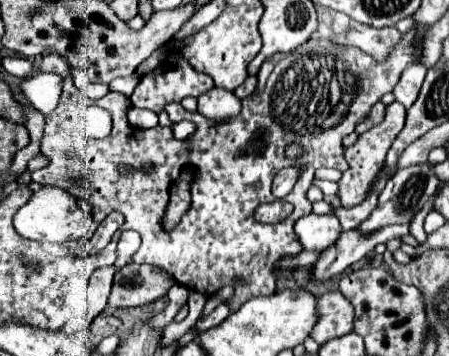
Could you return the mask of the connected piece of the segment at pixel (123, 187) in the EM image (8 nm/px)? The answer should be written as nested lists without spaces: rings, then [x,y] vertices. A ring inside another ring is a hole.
[[[416,27],[402,35],[400,45],[390,55],[390,61],[378,65],[370,55],[360,53],[354,47],[334,45],[324,41],[322,47],[294,51],[282,59],[266,81],[266,87],[246,99],[242,99],[242,111],[224,123],[214,123],[202,117],[198,111],[190,113],[180,103],[166,105],[166,113],[174,123],[184,119],[196,125],[190,139],[176,139],[172,127],[134,129],[122,119],[112,121],[112,131],[106,139],[94,139],[80,131],[78,121],[74,123],[74,111],[88,105],[106,109],[112,117],[126,117],[124,95],[110,91],[106,97],[90,101],[80,89],[74,87],[68,65],[58,55],[46,55],[40,69],[52,71],[64,77],[62,97],[58,107],[46,117],[46,129],[40,145],[40,153],[48,159],[48,165],[32,173],[32,181],[42,185],[62,185],[62,173],[88,173],[90,177],[90,203],[96,213],[108,215],[118,211],[124,215],[124,225],[112,241],[96,255],[96,267],[112,265],[116,259],[116,243],[124,229],[134,229],[142,237],[140,249],[134,253],[134,263],[150,263],[166,269],[178,283],[194,291],[214,295],[220,287],[232,285],[234,297],[228,301],[232,311],[238,311],[248,299],[258,295],[272,295],[276,289],[274,263],[290,253],[298,253],[298,245],[292,225],[296,219],[312,213],[312,203],[306,193],[312,187],[314,171],[318,167],[348,169],[344,159],[342,139],[356,129],[368,115],[370,107],[380,101],[384,93],[390,93],[400,79],[404,67],[416,55],[412,39]],[[280,81],[280,107],[276,105],[276,85]],[[298,141],[306,147],[304,157],[288,161],[284,147]],[[128,163],[136,167],[132,175],[118,175],[116,165]],[[298,165],[300,179],[294,189],[284,197],[294,205],[292,215],[276,225],[258,223],[254,211],[262,203],[276,201],[272,195],[272,179],[282,167]],[[192,171],[192,205],[180,219],[176,229],[162,229],[162,215],[168,205],[170,185],[180,173]]]

